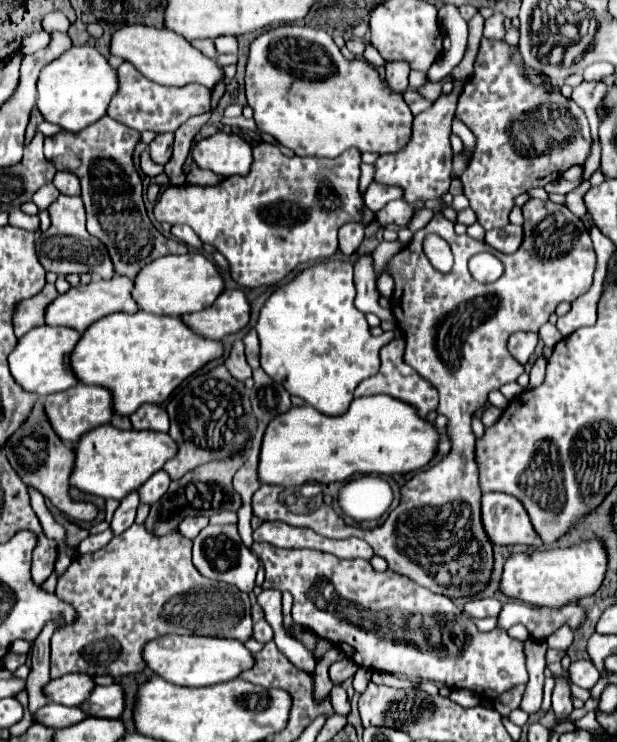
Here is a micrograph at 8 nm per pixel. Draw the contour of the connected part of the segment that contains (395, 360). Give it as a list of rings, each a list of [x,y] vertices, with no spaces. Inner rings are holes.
[[[399,336],[381,348],[381,370],[377,372],[377,376],[363,380],[363,384],[359,384],[359,388],[355,390],[355,396],[359,398],[359,396],[371,396],[371,394],[389,394],[401,402],[411,404],[419,412],[419,416],[425,418],[427,414],[437,409],[439,394],[436,388],[403,362],[403,346],[405,346],[405,340]]]

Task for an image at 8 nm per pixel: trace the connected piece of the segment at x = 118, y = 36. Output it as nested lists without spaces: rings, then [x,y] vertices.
[[[143,24],[123,26],[121,30],[113,32],[109,50],[113,56],[119,56],[125,62],[133,64],[145,78],[157,84],[185,86],[195,82],[213,88],[219,80],[223,80],[223,72],[221,66],[217,66],[217,62],[203,56],[197,48],[193,48],[187,40],[183,40],[183,36],[165,28],[149,28]]]

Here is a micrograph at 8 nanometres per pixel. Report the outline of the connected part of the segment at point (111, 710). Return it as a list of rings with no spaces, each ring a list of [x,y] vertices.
[[[117,684],[97,686],[95,692],[91,692],[87,698],[87,704],[79,704],[79,708],[85,710],[87,716],[119,718],[123,712],[123,690]]]

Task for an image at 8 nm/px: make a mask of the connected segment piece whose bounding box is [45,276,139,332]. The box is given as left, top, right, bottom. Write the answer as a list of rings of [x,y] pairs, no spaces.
[[[115,276],[111,280],[97,280],[97,282],[89,282],[85,286],[73,286],[69,292],[57,296],[45,312],[45,324],[49,326],[67,326],[67,328],[75,328],[77,332],[83,332],[89,324],[93,324],[95,320],[113,314],[113,312],[137,312],[139,306],[135,304],[135,300],[131,298],[131,288],[133,288],[133,280],[127,276]]]

